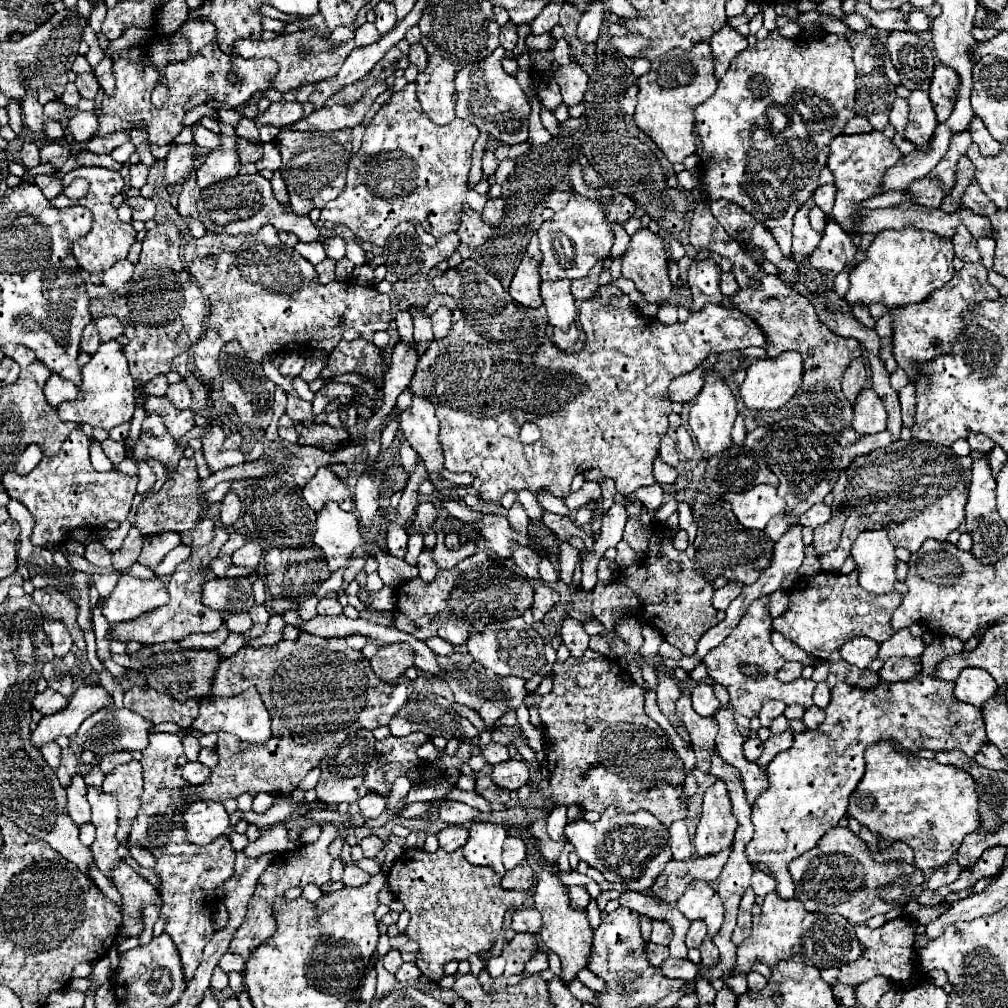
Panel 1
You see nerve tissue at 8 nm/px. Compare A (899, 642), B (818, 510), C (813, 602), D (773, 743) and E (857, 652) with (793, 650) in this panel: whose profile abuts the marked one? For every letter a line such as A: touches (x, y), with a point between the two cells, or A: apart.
A: apart
B: apart
C: touches (795, 643)
D: apart
E: apart

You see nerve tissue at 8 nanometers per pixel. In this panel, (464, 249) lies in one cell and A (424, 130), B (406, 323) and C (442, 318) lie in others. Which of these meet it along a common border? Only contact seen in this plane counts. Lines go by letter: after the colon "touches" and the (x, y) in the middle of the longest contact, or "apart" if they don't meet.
A: touches (460, 216)
B: apart
C: apart

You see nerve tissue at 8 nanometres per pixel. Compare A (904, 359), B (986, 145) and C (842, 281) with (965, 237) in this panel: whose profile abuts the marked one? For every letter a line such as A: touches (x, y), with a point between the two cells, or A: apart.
A: touches (973, 262)
B: apart
C: apart

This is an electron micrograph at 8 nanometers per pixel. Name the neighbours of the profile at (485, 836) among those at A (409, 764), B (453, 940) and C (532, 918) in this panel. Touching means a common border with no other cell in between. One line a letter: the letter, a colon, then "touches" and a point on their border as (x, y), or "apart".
A: apart
B: touches (478, 864)
C: apart

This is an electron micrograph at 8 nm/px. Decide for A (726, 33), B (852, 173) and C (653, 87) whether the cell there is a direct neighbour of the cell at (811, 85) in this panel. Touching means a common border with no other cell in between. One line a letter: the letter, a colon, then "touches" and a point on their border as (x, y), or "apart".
A: touches (733, 61)
B: touches (829, 147)
C: touches (702, 103)

